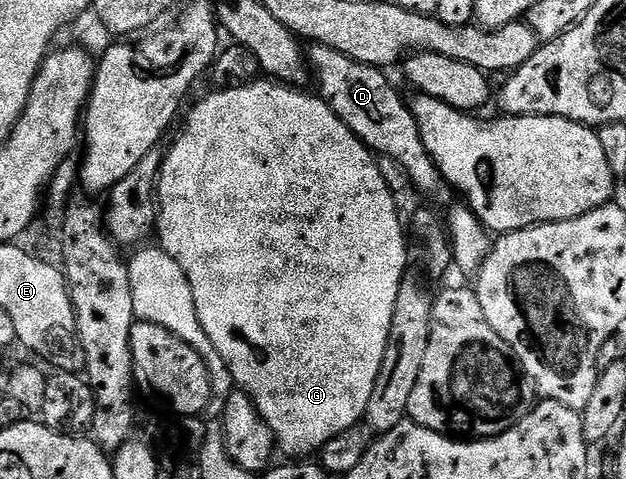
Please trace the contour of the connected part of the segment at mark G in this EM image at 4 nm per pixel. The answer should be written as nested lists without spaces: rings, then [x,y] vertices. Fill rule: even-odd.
[[[256,79],[246,83],[240,83],[234,87],[223,87],[219,93],[211,93],[204,101],[199,101],[195,105],[195,110],[187,117],[187,122],[183,125],[183,130],[179,133],[179,138],[171,145],[171,150],[166,150],[163,167],[159,171],[159,180],[157,182],[157,238],[158,244],[163,250],[168,253],[171,258],[177,263],[177,267],[181,267],[181,271],[185,271],[185,279],[189,279],[189,287],[193,291],[193,303],[197,307],[197,319],[201,319],[201,327],[205,331],[205,335],[209,335],[209,343],[213,343],[213,347],[221,355],[221,359],[229,367],[231,377],[234,379],[236,386],[242,392],[250,395],[252,403],[257,407],[257,411],[265,419],[265,423],[269,423],[269,427],[275,432],[275,444],[280,450],[283,449],[288,453],[288,458],[291,459],[307,459],[310,455],[318,454],[319,450],[325,447],[325,443],[329,443],[329,439],[337,439],[337,435],[341,435],[341,431],[349,431],[354,425],[360,424],[367,416],[367,408],[369,407],[369,399],[375,390],[377,383],[377,375],[381,371],[381,363],[385,359],[385,351],[389,343],[389,331],[393,323],[393,315],[395,314],[395,304],[397,303],[397,295],[401,283],[405,279],[403,273],[407,269],[407,237],[403,234],[403,225],[399,222],[399,213],[395,210],[396,194],[392,193],[386,185],[385,178],[382,177],[381,171],[378,169],[376,162],[376,154],[364,145],[361,139],[357,139],[357,135],[353,135],[353,131],[349,131],[346,123],[331,109],[330,105],[318,95],[303,93],[302,88],[292,87],[290,85],[281,85],[278,81],[270,79]]]

